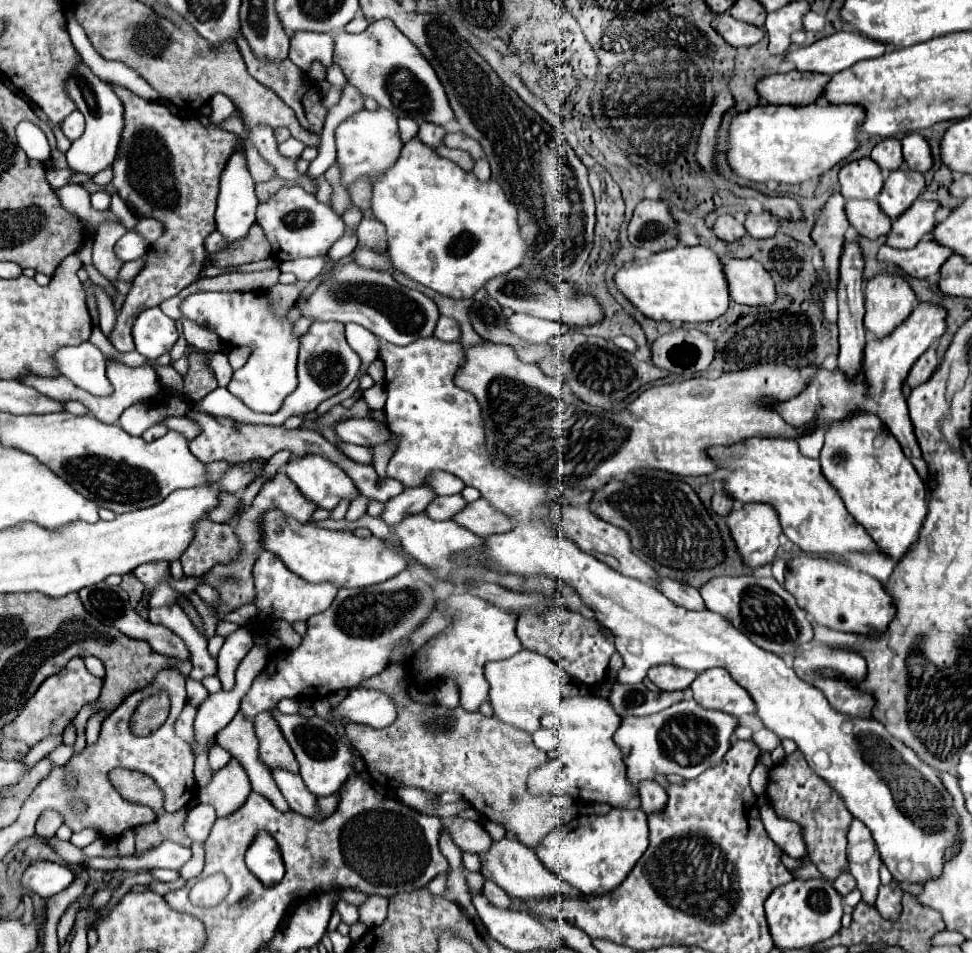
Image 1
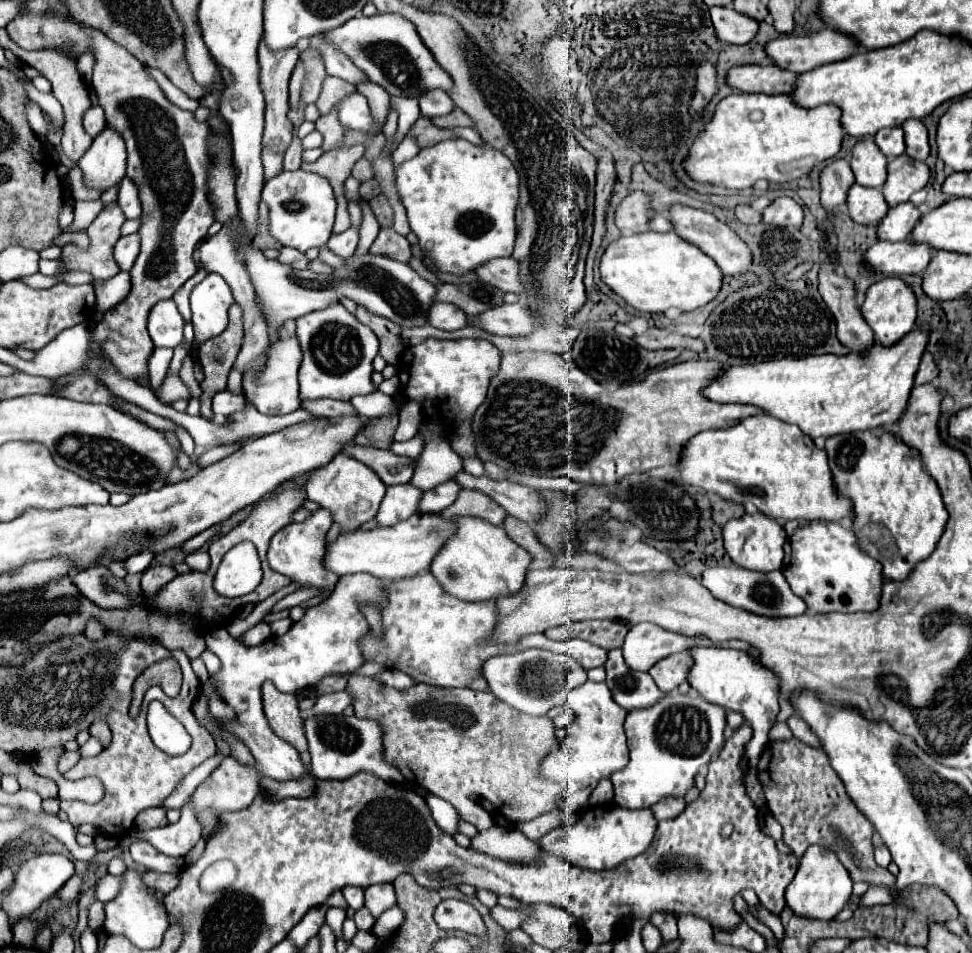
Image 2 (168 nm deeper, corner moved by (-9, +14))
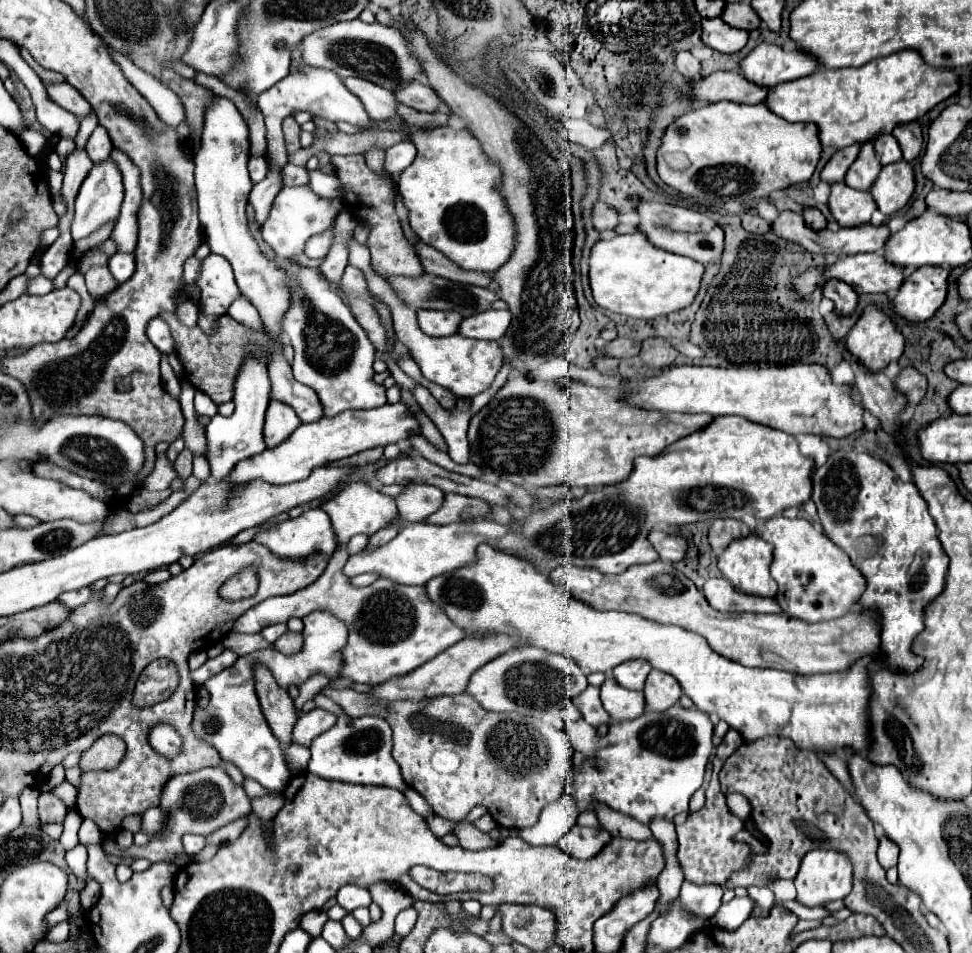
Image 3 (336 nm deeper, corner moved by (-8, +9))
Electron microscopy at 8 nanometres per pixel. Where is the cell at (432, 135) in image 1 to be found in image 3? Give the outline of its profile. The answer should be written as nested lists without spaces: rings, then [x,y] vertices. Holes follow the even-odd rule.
[[[419,81],[409,83],[405,89],[397,89],[397,99],[401,99],[403,105],[415,109],[415,111],[423,111],[423,113],[435,113],[441,105],[441,99],[437,97],[437,93]]]

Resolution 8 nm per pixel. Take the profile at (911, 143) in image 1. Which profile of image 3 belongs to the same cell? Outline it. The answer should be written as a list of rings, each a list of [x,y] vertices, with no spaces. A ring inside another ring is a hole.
[[[911,121],[911,123],[897,125],[897,127],[893,129],[893,135],[895,135],[895,139],[897,139],[899,145],[901,145],[903,159],[905,159],[905,161],[917,159],[917,155],[921,153],[921,145],[923,145],[923,133],[921,133],[919,123],[917,123],[917,121]]]

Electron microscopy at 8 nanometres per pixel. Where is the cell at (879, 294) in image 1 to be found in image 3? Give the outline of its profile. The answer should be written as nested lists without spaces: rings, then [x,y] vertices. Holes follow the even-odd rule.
[[[869,303],[845,337],[845,343],[871,371],[881,371],[901,357],[905,339],[891,317],[879,305]]]

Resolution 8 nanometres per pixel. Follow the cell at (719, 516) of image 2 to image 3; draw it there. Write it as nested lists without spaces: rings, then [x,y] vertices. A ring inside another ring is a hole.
[[[715,519],[709,527],[709,545],[719,555],[735,537],[749,535],[749,527],[735,519]]]

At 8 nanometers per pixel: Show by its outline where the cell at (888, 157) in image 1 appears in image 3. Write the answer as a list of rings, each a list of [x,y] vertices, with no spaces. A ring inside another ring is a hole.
[[[879,135],[875,141],[873,141],[873,147],[879,155],[879,161],[881,165],[889,165],[889,163],[895,163],[895,161],[901,161],[901,147],[897,143],[897,139],[893,135]]]

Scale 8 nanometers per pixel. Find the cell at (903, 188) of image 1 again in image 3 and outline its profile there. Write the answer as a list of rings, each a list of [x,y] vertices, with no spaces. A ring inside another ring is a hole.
[[[907,161],[885,165],[871,187],[871,195],[881,213],[893,215],[907,205],[915,193],[915,171]]]

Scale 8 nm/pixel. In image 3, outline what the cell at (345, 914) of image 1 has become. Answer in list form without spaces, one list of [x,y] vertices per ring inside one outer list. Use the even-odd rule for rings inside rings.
[[[345,885],[341,887],[341,891],[337,893],[337,903],[347,909],[349,913],[357,907],[369,907],[371,903],[371,893],[363,887],[353,887],[353,885]]]

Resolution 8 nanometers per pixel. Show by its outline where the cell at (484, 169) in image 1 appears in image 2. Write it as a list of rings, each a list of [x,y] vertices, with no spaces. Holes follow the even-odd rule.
[[[450,128],[458,138],[464,138],[464,140],[468,140],[468,142],[472,142],[472,144],[484,144],[482,142],[482,138],[480,138],[480,134],[474,130],[474,128]]]

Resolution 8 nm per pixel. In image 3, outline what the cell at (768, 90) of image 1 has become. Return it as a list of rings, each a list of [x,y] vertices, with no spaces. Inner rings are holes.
[[[717,71],[701,81],[693,81],[691,95],[697,101],[735,101],[735,103],[763,103],[769,89],[757,83],[751,83],[741,73],[735,71]]]

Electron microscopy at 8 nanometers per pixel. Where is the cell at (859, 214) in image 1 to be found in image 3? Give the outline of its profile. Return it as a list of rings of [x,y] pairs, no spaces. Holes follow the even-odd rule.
[[[835,183],[831,185],[829,209],[841,227],[857,227],[869,223],[877,205],[869,191],[859,191],[845,183]]]

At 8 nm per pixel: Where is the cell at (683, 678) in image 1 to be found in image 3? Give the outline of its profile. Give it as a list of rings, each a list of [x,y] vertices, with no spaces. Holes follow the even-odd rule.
[[[657,669],[649,673],[645,683],[645,701],[649,709],[665,711],[671,705],[675,705],[681,695],[683,695],[683,689],[677,683],[677,679],[673,679],[673,675],[665,675],[663,671],[657,671]]]

